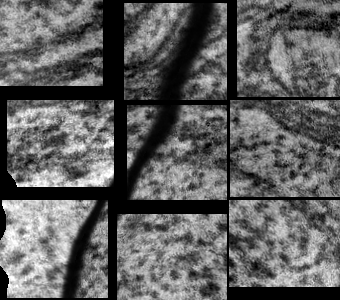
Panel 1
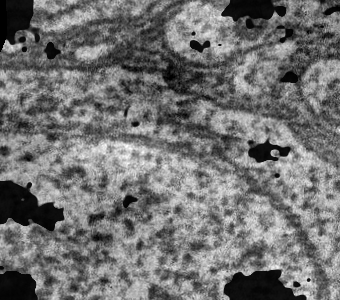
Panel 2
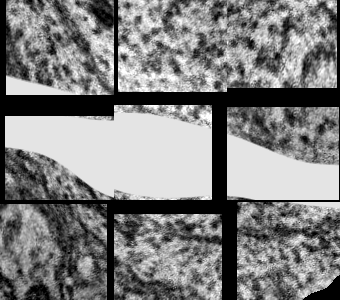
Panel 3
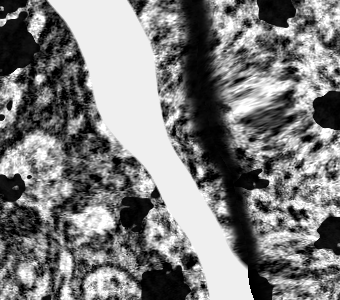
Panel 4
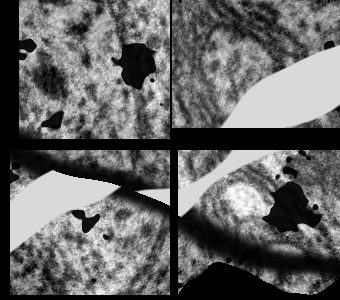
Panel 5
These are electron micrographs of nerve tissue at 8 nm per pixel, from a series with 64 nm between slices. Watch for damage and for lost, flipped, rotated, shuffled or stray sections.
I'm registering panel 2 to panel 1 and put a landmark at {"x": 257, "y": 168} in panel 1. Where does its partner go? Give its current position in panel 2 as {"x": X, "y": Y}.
{"x": 274, "y": 185}

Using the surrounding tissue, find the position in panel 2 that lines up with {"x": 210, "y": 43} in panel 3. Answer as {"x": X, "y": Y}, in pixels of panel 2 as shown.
{"x": 158, "y": 248}

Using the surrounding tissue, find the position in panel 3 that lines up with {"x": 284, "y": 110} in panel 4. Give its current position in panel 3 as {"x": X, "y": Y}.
{"x": 225, "y": 20}

